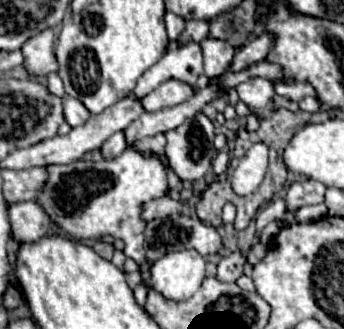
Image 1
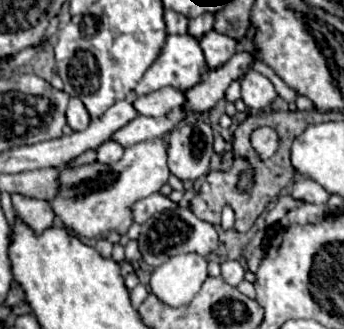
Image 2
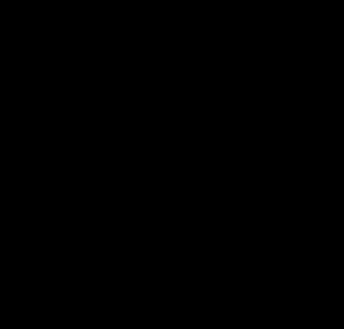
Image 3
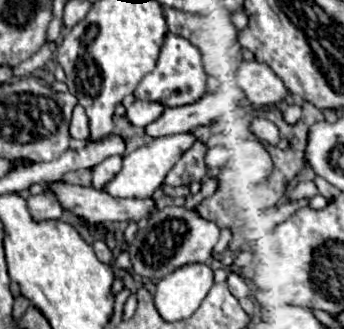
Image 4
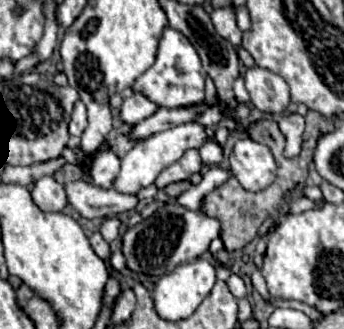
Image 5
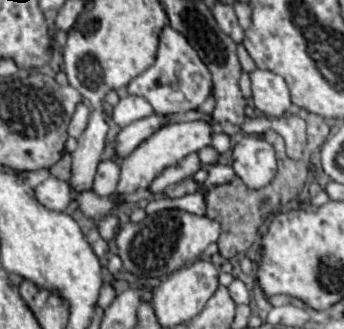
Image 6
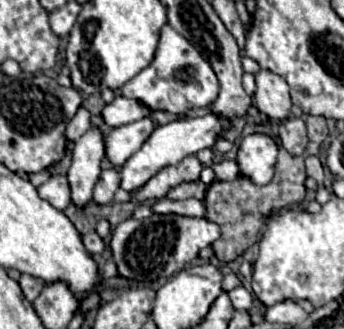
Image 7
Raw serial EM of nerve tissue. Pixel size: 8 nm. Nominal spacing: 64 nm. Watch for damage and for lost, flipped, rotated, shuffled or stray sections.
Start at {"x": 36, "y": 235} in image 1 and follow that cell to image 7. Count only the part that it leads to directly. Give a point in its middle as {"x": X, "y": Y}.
{"x": 56, "y": 191}

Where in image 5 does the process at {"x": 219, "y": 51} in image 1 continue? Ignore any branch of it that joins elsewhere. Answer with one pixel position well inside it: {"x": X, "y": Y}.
{"x": 224, "y": 19}

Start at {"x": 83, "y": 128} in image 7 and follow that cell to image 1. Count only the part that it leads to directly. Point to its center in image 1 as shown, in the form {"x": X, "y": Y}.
{"x": 76, "y": 115}

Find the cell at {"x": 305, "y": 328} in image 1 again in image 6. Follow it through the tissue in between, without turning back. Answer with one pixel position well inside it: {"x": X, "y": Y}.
{"x": 290, "y": 316}

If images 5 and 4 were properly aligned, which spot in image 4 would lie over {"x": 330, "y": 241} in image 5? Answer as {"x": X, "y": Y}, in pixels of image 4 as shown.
{"x": 329, "y": 236}

